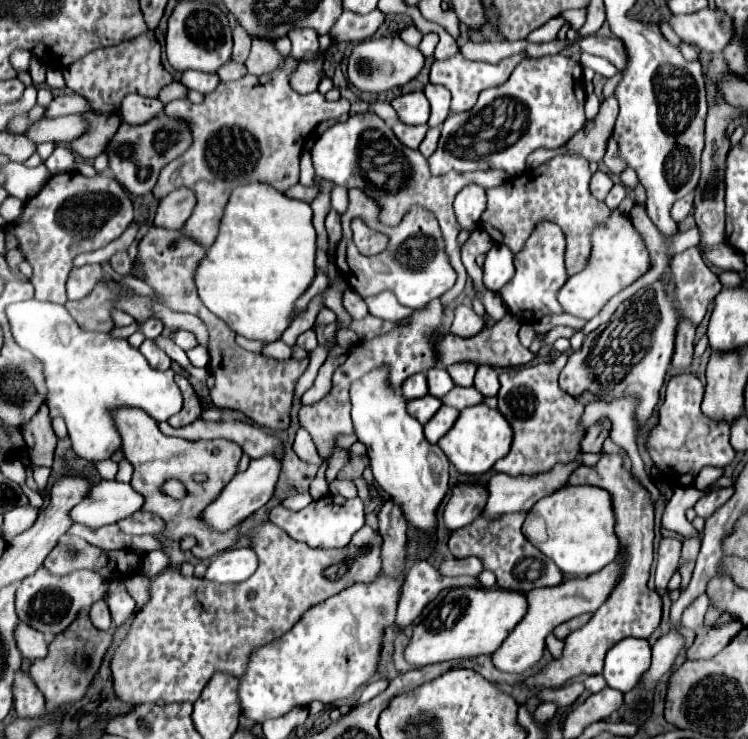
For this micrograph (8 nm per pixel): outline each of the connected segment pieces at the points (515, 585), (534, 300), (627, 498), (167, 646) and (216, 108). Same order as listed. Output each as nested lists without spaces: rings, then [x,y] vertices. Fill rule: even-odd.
[[[516,512],[512,516],[500,516],[500,520],[484,520],[484,516],[476,518],[472,524],[458,528],[450,534],[448,548],[454,558],[468,558],[476,556],[482,560],[484,570],[494,572],[496,584],[504,590],[526,594],[528,590],[540,588],[540,586],[556,586],[562,582],[562,572],[544,556],[540,550],[536,550],[522,534],[522,522],[526,514]]]
[[[548,222],[540,224],[536,232],[526,240],[524,248],[514,256],[514,266],[514,278],[500,290],[500,298],[510,314],[518,316],[522,322],[532,324],[546,314],[562,312],[556,300],[556,292],[568,280],[568,274],[564,268],[564,236],[560,226]]]
[[[602,452],[596,466],[590,468],[576,468],[566,484],[590,484],[610,492],[612,506],[616,514],[616,536],[618,536],[618,554],[622,558],[624,570],[606,598],[606,602],[592,614],[590,622],[584,624],[580,630],[572,632],[564,642],[564,656],[560,660],[552,660],[544,672],[536,678],[528,680],[528,688],[534,686],[548,686],[556,688],[572,676],[580,674],[600,674],[606,652],[626,636],[634,638],[648,638],[660,624],[662,618],[662,600],[660,594],[650,590],[648,576],[652,566],[652,540],[654,540],[654,502],[650,492],[644,488],[638,476],[634,476],[624,466],[622,454],[608,454]]]
[[[270,522],[258,524],[248,532],[250,548],[258,556],[258,568],[254,576],[238,584],[216,584],[196,576],[184,576],[174,566],[160,572],[150,582],[150,600],[134,616],[130,630],[122,644],[116,648],[110,670],[114,694],[118,700],[140,706],[148,702],[162,700],[164,704],[172,702],[196,702],[204,686],[216,672],[226,672],[230,676],[244,674],[244,660],[248,652],[260,644],[272,642],[288,632],[300,616],[324,602],[326,598],[342,592],[344,588],[356,582],[374,580],[382,570],[382,536],[370,526],[362,526],[344,548],[310,548],[304,542],[290,538],[284,530],[276,528]]]
[[[296,28],[288,38],[292,42],[292,52],[282,60],[280,68],[262,76],[246,74],[236,82],[220,82],[200,104],[182,98],[168,102],[164,108],[168,116],[184,116],[192,124],[194,142],[182,156],[162,168],[152,194],[158,200],[178,188],[190,188],[196,194],[196,206],[182,232],[206,250],[218,236],[220,216],[232,188],[246,182],[266,182],[284,192],[298,184],[300,154],[306,138],[320,122],[340,118],[350,110],[346,98],[328,102],[320,92],[298,94],[292,90],[290,76],[308,52],[318,52],[318,34],[312,32],[312,28]]]

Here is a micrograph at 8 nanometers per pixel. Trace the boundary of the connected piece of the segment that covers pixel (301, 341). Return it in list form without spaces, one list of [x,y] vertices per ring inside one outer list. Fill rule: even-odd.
[[[308,330],[308,332],[300,334],[300,336],[298,336],[298,346],[304,348],[306,352],[312,352],[312,350],[318,346],[318,342],[316,342],[316,332],[314,332],[314,330]]]

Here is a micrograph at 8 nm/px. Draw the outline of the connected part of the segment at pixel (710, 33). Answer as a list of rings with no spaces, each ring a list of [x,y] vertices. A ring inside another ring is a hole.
[[[704,8],[686,16],[668,14],[656,20],[658,26],[662,26],[664,22],[672,26],[682,42],[694,44],[712,54],[720,52],[720,48],[728,44],[728,36],[732,36],[732,22],[728,20],[728,16],[720,16],[716,8]]]

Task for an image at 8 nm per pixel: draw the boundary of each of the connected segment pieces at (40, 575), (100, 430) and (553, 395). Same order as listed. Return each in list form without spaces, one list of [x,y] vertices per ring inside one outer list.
[[[40,566],[32,576],[26,576],[16,592],[16,612],[20,620],[44,634],[64,632],[76,618],[80,608],[90,608],[94,602],[102,600],[108,590],[108,580],[92,570],[74,570],[64,576],[52,574],[48,568]]]
[[[32,298],[26,302],[10,304],[6,312],[16,344],[42,362],[44,382],[46,382],[46,406],[50,408],[50,418],[60,416],[66,422],[72,448],[80,458],[88,462],[108,460],[112,452],[122,444],[120,432],[112,416],[112,412],[118,408],[142,408],[158,422],[168,420],[172,414],[178,414],[182,410],[182,394],[174,382],[174,372],[172,370],[160,372],[148,366],[142,352],[130,346],[128,340],[114,338],[110,332],[82,330],[66,312],[64,306],[52,302],[38,302]]]
[[[560,354],[556,362],[540,362],[528,368],[514,368],[500,374],[498,410],[510,422],[514,440],[508,456],[498,460],[493,469],[508,476],[520,474],[544,474],[556,464],[568,464],[580,452],[580,440],[584,432],[578,428],[578,420],[584,406],[558,386],[560,368],[566,362],[566,354]]]

